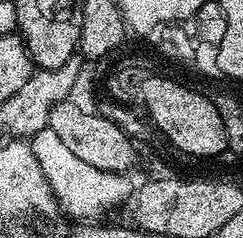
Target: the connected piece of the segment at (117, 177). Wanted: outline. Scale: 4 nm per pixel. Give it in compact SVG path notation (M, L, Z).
M47 126L36 133L32 137L32 143L40 168L44 170L50 183L50 189L53 190L59 205L63 209L67 208L72 215L82 216L78 218L98 218L101 217L98 216L101 212L131 199L132 184L130 188L123 173L98 170L96 166L90 166L83 159L76 158L76 154L72 154L72 150L68 150L68 146L60 142L60 138L50 127Z

